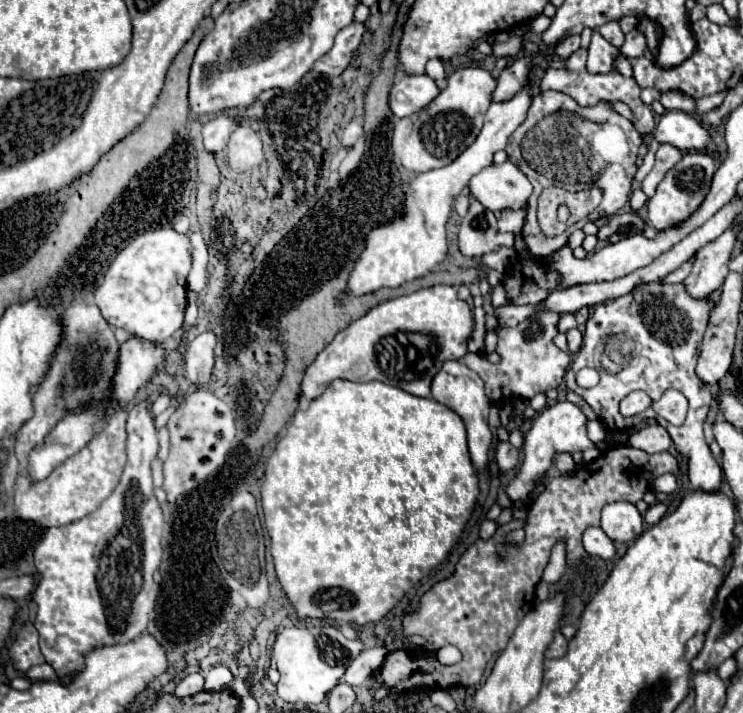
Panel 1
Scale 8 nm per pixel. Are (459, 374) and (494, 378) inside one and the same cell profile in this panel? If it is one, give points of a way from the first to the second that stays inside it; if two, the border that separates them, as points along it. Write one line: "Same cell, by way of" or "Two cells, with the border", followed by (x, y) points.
Two cells, with the border (462, 360), (469, 369), (472, 369), (484, 380), (485, 392), (489, 400), (488, 423), (491, 430), (494, 431)

